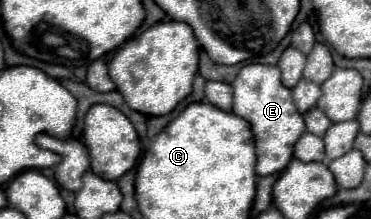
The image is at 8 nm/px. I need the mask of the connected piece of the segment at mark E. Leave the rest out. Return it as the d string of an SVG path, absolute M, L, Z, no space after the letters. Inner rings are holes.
M250 63L240 69L234 83L234 113L246 119L252 125L254 141L256 141L256 173L258 175L272 175L282 171L294 153L294 143L304 133L304 117L298 113L290 89L282 85L280 71L276 65L260 65Z

